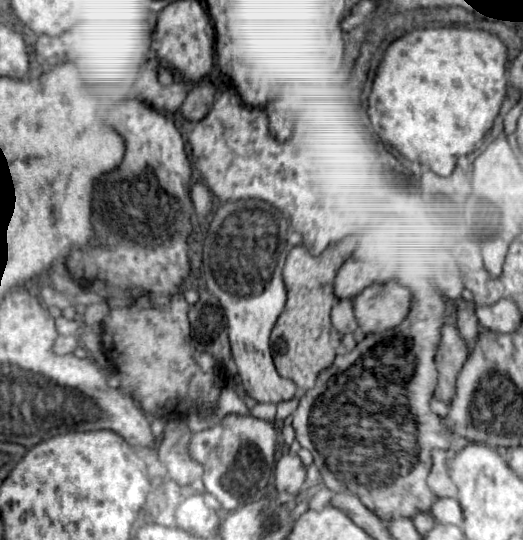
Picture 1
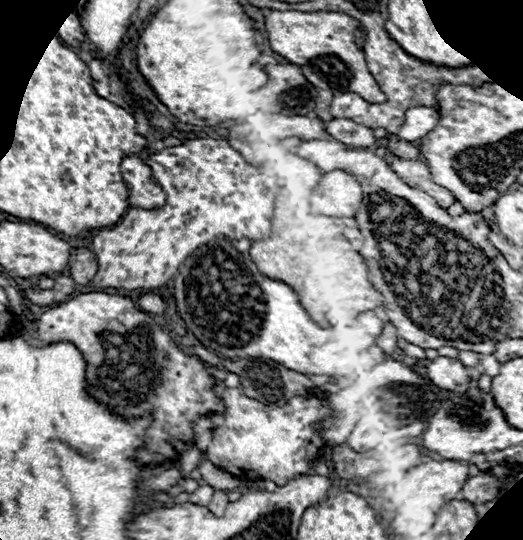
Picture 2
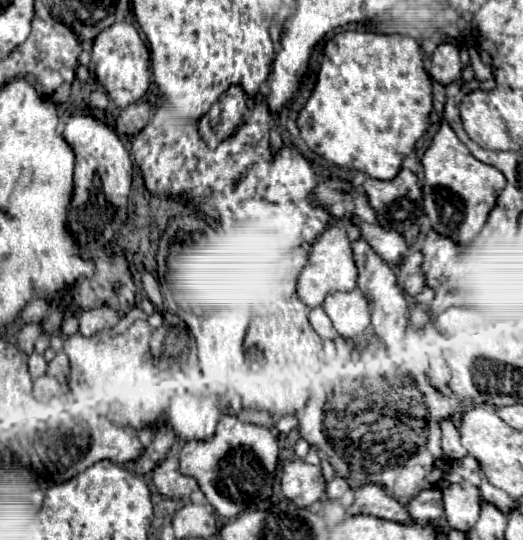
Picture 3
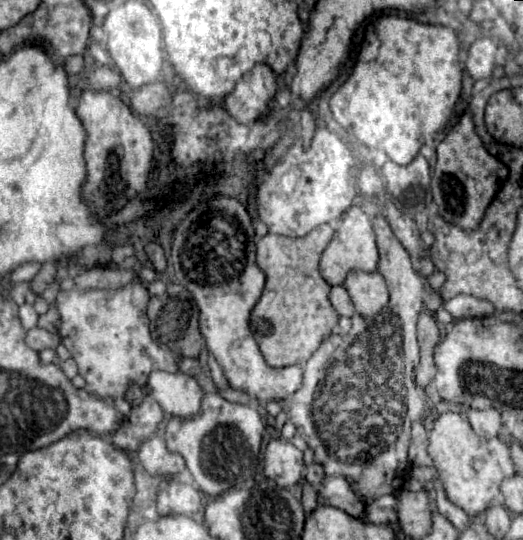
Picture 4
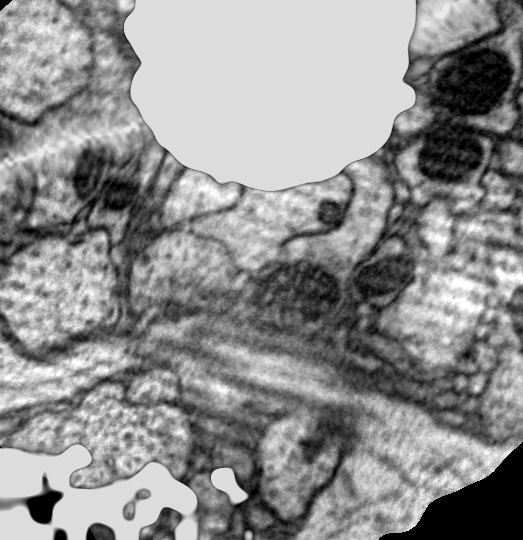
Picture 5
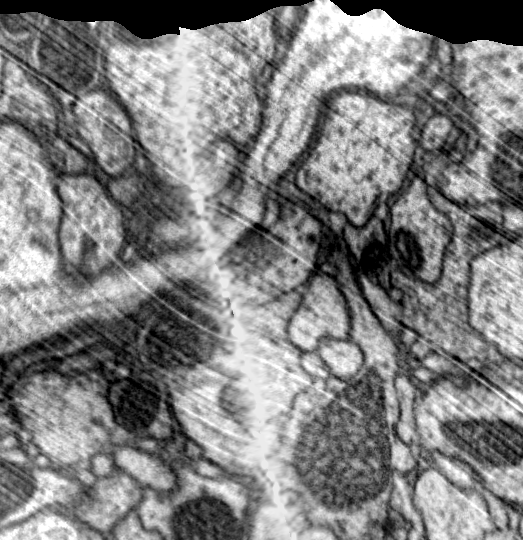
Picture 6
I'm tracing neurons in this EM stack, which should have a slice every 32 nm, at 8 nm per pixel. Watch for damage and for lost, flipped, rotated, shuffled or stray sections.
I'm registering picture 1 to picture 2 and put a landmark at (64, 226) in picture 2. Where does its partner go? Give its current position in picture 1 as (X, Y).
(223, 54)

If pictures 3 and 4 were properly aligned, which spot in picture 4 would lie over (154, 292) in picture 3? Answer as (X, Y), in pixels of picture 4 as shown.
(161, 261)

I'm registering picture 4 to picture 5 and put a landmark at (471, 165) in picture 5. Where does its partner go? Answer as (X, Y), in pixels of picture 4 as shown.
(201, 460)

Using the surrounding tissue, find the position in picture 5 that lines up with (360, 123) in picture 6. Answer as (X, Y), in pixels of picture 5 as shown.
(37, 317)

